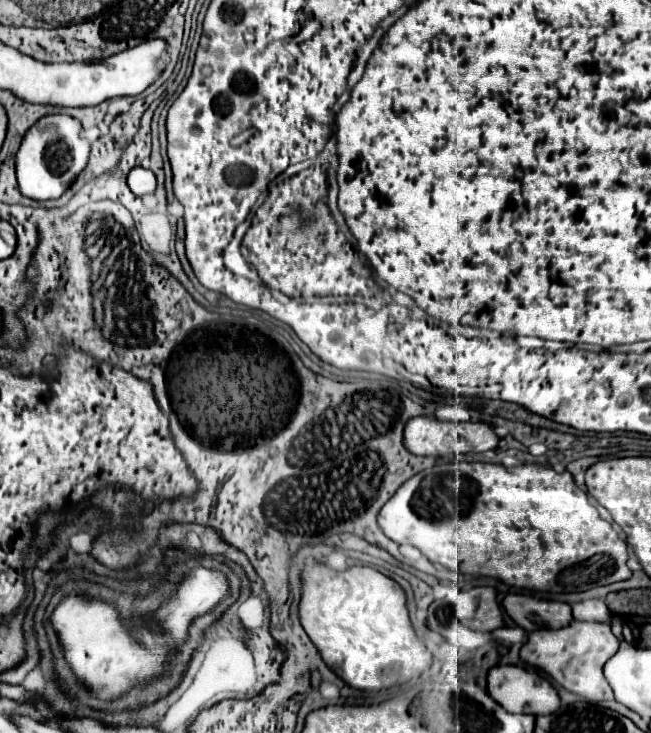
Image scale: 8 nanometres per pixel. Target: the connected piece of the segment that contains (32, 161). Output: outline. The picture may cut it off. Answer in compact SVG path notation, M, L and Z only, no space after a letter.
M43 116L23 138L17 152L17 182L31 200L57 200L81 174L89 160L89 142L81 138L81 124L71 116Z

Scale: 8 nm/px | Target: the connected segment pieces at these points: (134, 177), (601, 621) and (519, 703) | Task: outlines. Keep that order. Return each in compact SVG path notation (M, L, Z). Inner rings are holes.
M133 168L129 172L127 184L131 188L131 192L135 196L145 196L145 194L153 194L157 190L157 178L151 170L147 168Z
M585 600L575 604L575 620L565 628L541 628L529 632L527 642L521 648L521 660L529 666L541 668L565 690L583 696L589 702L613 700L613 690L603 676L605 662L617 654L619 640L611 632L611 626L605 624L611 618L611 612L603 600ZM579 620L597 620L597 622L579 622Z
M501 664L489 670L487 676L487 690L489 694L495 698L495 702L499 702L505 710L513 712L513 714L553 714L561 702L559 702L559 694L557 690L551 686L551 682L543 676L539 676L535 670L523 668L523 666L511 666L511 664Z

